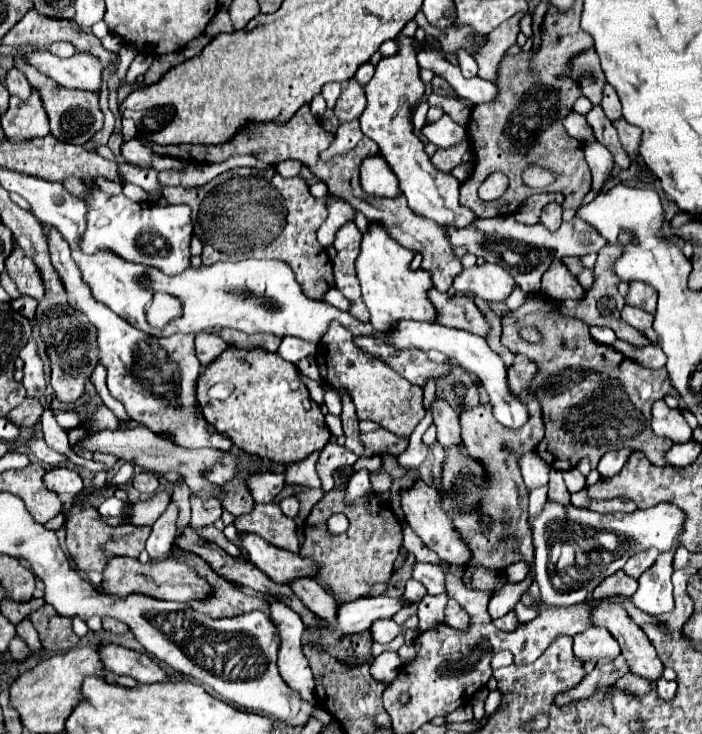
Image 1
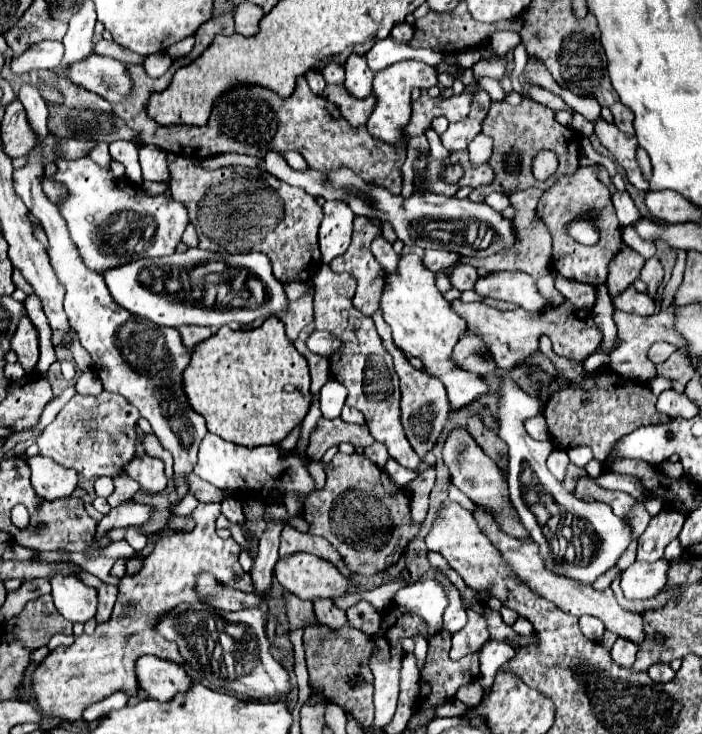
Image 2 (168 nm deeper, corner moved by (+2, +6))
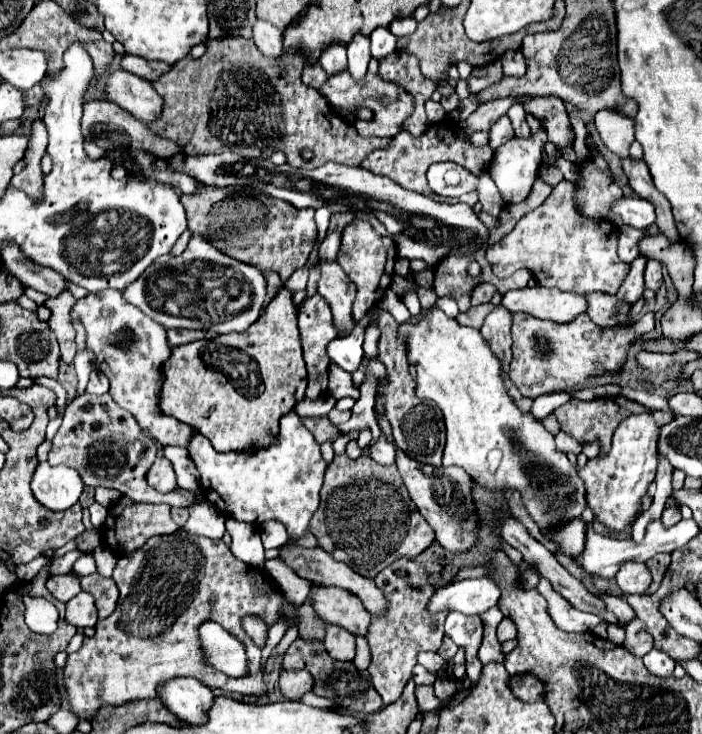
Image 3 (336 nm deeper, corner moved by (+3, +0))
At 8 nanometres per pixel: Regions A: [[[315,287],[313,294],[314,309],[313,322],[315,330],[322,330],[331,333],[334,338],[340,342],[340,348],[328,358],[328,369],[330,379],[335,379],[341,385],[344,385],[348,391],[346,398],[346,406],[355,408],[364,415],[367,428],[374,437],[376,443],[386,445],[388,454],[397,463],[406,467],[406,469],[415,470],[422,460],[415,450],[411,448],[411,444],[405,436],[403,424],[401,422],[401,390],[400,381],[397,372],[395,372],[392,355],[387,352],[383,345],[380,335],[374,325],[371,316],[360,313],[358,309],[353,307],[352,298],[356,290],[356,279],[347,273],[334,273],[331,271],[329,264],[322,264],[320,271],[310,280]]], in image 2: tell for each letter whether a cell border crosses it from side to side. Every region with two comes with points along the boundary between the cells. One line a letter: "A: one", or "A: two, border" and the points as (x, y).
A: one

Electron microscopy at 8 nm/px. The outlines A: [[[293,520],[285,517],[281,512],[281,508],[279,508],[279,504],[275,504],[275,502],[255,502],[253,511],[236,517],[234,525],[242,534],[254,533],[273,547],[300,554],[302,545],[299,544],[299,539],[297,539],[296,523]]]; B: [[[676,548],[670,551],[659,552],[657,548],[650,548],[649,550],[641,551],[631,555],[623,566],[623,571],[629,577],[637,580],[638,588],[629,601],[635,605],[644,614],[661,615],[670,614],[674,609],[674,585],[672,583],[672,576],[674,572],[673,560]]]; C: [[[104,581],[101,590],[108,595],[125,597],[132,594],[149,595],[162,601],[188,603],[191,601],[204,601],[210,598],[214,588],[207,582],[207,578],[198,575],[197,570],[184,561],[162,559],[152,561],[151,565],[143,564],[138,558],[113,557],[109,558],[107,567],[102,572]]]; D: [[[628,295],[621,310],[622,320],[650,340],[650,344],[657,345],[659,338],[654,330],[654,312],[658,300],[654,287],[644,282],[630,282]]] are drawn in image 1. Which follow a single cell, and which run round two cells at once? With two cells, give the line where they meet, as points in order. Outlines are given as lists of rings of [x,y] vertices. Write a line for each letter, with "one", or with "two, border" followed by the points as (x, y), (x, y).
A: one
B: two, border (660, 552), (652, 565), (636, 579)
C: one
D: two, border (625, 304), (637, 306), (653, 314)

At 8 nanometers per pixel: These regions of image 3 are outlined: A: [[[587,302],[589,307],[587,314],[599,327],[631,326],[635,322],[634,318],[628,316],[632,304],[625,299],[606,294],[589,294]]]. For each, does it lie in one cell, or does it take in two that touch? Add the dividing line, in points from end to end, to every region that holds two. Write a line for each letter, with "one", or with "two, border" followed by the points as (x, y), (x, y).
A: one

